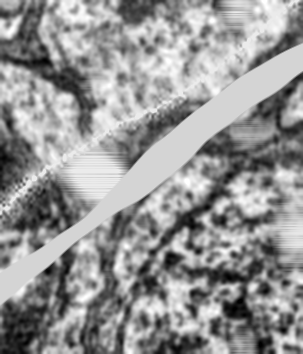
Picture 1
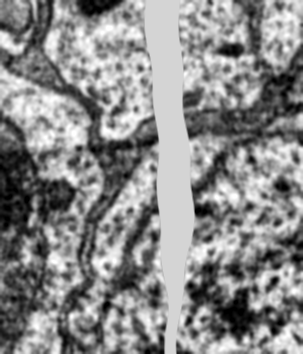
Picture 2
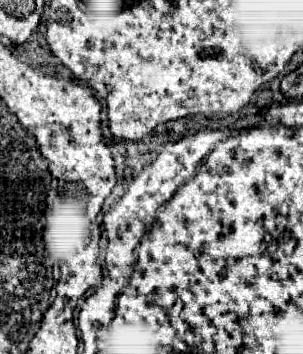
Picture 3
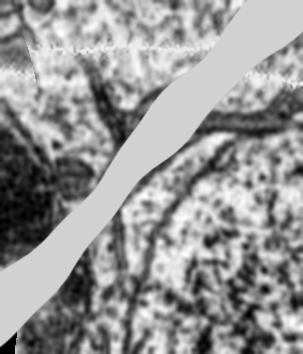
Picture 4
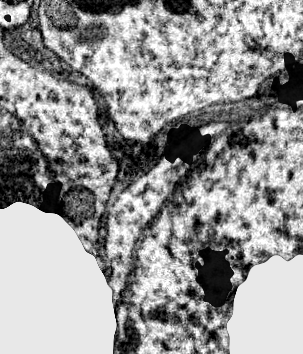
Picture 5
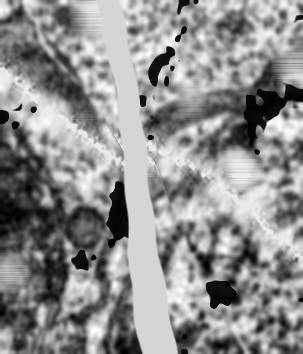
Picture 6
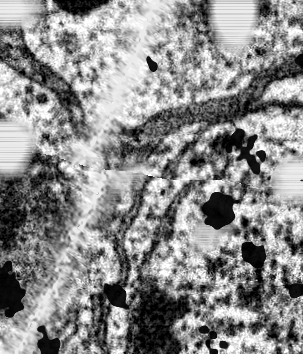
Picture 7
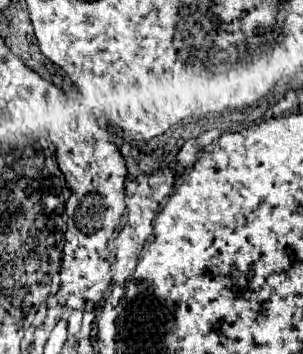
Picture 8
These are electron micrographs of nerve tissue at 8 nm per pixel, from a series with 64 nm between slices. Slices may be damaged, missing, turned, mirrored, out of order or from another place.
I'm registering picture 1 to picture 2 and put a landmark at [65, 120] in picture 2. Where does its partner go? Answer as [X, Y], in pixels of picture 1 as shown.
[57, 104]

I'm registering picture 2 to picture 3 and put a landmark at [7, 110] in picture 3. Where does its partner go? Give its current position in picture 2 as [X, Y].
[1, 113]

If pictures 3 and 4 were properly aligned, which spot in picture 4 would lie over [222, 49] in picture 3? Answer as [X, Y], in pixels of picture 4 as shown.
[197, 31]

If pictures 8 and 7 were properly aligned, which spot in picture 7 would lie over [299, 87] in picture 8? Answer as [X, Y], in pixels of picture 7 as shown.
[282, 80]

